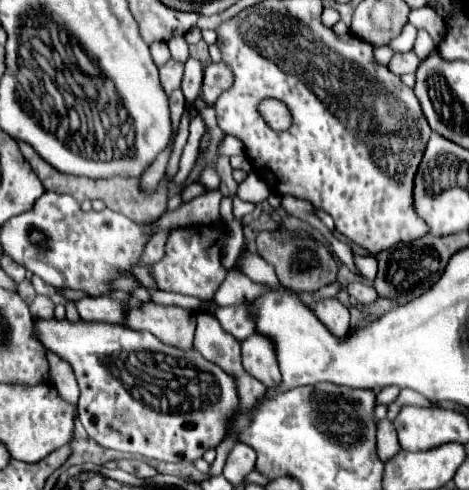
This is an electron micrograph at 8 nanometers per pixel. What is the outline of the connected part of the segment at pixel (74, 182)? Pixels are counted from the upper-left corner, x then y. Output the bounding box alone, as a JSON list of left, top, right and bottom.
[18,142,166,222]

